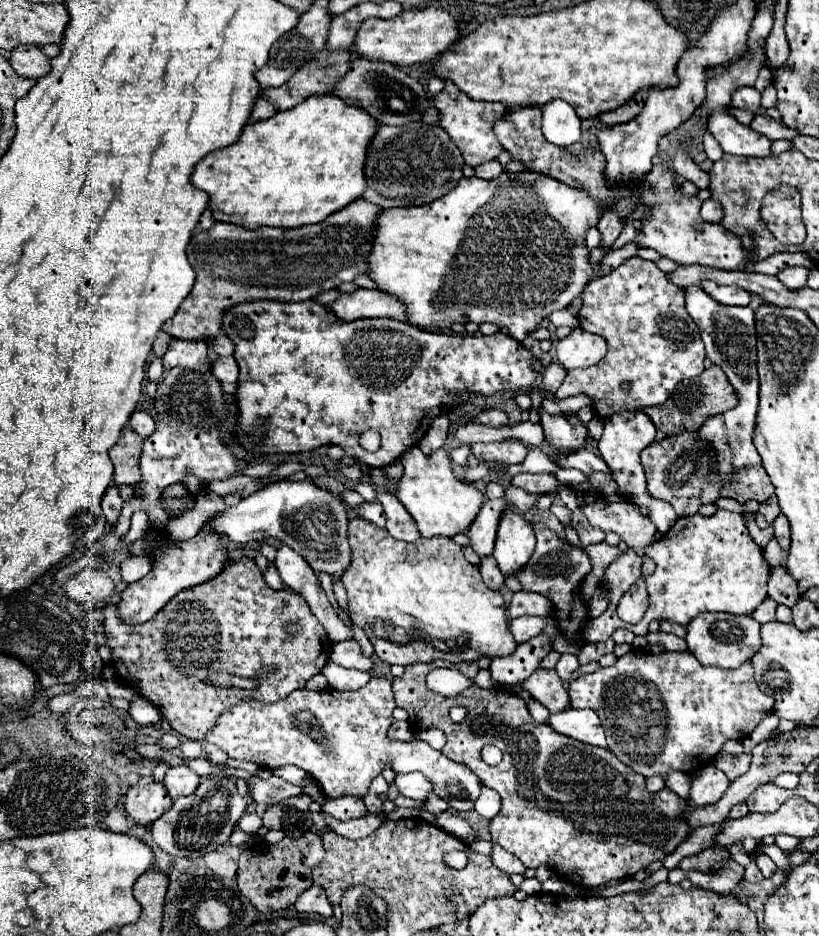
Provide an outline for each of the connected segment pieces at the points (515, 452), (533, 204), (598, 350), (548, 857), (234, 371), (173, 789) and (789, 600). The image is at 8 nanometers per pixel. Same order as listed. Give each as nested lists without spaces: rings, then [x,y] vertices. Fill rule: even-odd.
[[[502,440],[502,442],[488,442],[488,444],[474,444],[472,454],[486,462],[500,462],[500,464],[522,464],[528,448],[524,448],[516,440]]]
[[[526,170],[526,172],[502,172],[498,178],[492,178],[492,180],[484,180],[484,178],[478,178],[478,176],[462,178],[462,182],[458,182],[458,186],[456,186],[450,194],[446,194],[446,196],[442,196],[442,198],[438,198],[438,200],[426,204],[426,206],[394,207],[382,210],[382,218],[378,218],[378,238],[374,240],[374,250],[372,250],[372,254],[370,254],[370,274],[368,274],[368,276],[376,282],[376,286],[378,286],[380,290],[384,290],[384,292],[388,292],[388,294],[394,294],[398,300],[402,300],[402,302],[406,304],[408,322],[414,324],[414,326],[450,328],[450,326],[456,324],[456,322],[460,322],[460,324],[466,324],[466,322],[476,322],[476,324],[480,324],[480,322],[492,322],[492,324],[496,324],[496,326],[500,326],[500,328],[506,326],[508,332],[510,332],[510,336],[516,338],[518,342],[522,342],[522,340],[528,336],[528,332],[534,332],[534,330],[538,328],[540,320],[548,318],[554,310],[568,308],[568,304],[570,304],[574,298],[578,298],[578,296],[582,294],[584,286],[586,286],[586,284],[590,282],[590,278],[600,270],[600,262],[596,262],[596,264],[590,262],[590,248],[588,248],[586,242],[584,242],[584,238],[586,238],[586,230],[592,228],[592,226],[598,226],[598,216],[600,216],[600,212],[598,212],[598,204],[590,198],[590,194],[588,194],[586,190],[582,190],[582,188],[574,188],[574,186],[568,186],[568,184],[564,184],[564,182],[560,182],[560,180],[554,180],[554,178],[550,178],[550,176],[544,176],[544,174],[540,174],[540,172],[530,172],[530,170]]]
[[[574,328],[566,338],[558,340],[558,360],[602,360],[606,356],[606,340],[582,328]]]
[[[434,660],[428,664],[406,666],[404,676],[394,678],[396,706],[408,712],[408,722],[414,732],[428,730],[428,726],[440,728],[446,734],[446,746],[442,748],[442,754],[446,754],[446,758],[452,758],[454,762],[464,762],[466,766],[470,766],[484,786],[496,790],[502,796],[502,810],[490,822],[490,834],[494,834],[496,844],[518,856],[526,868],[538,868],[540,864],[546,864],[554,874],[574,886],[596,888],[610,880],[624,880],[634,876],[650,862],[664,860],[664,856],[672,854],[676,846],[686,840],[690,828],[684,822],[682,838],[682,814],[678,814],[686,800],[676,796],[672,790],[664,788],[656,794],[650,794],[642,784],[640,774],[634,774],[634,770],[622,764],[608,748],[590,746],[558,734],[548,724],[536,724],[526,708],[526,702],[508,690],[484,690],[472,684],[454,698],[430,692],[424,678],[432,668],[438,666],[448,668],[450,662]],[[452,706],[468,708],[468,718],[460,724],[452,722],[448,714]],[[486,744],[494,744],[502,750],[504,758],[498,766],[488,766],[486,762],[482,762],[480,750]]]
[[[232,356],[230,358],[218,358],[218,360],[212,362],[212,374],[220,382],[238,382],[240,368],[238,368],[238,364]]]
[[[174,766],[166,772],[166,778],[162,780],[162,784],[166,786],[166,790],[172,798],[190,796],[196,792],[196,788],[200,784],[200,776],[186,766]]]
[[[786,566],[772,568],[770,580],[768,580],[768,596],[778,604],[786,604],[786,606],[794,606],[794,602],[800,598],[798,582],[790,576]]]

